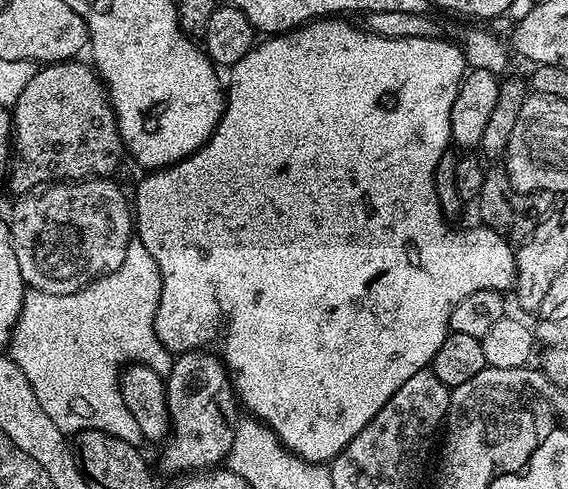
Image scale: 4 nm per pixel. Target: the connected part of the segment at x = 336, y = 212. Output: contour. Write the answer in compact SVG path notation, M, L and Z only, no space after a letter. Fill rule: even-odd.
M321 18L311 21L307 26L301 26L291 32L283 34L272 34L267 38L261 39L242 58L238 63L231 65L230 72L232 77L226 80L226 103L224 113L220 115L220 121L216 127L216 133L202 145L197 152L190 154L184 160L179 160L177 164L171 164L169 168L157 168L149 171L148 176L136 188L136 200L134 196L134 232L150 250L154 262L158 262L158 270L162 278L162 294L158 302L156 311L156 333L162 342L162 346L167 348L169 353L179 354L181 352L194 352L197 350L208 350L213 346L212 340L216 343L215 351L219 353L224 361L224 367L232 375L232 386L236 389L236 394L241 405L249 408L251 415L257 420L264 421L271 428L273 434L278 437L284 447L290 449L293 456L300 456L303 460L308 460L312 464L327 465L339 452L347 446L390 402L390 398L402 386L402 382L407 382L409 378L414 378L414 374L425 371L431 365L434 354L438 354L438 346L447 338L450 331L450 313L462 298L467 298L469 294L474 294L474 290L494 290L501 294L507 293L516 282L516 254L513 245L505 240L493 230L483 226L475 226L469 232L459 232L456 228L451 228L444 221L444 212L440 209L440 196L436 193L436 167L440 164L440 159L444 156L444 151L452 144L452 127L450 118L452 117L452 107L454 98L458 94L461 82L466 75L466 63L461 45L454 42L451 44L448 38L431 40L430 38L386 38L378 36L365 30L363 27L351 28L344 18Z

